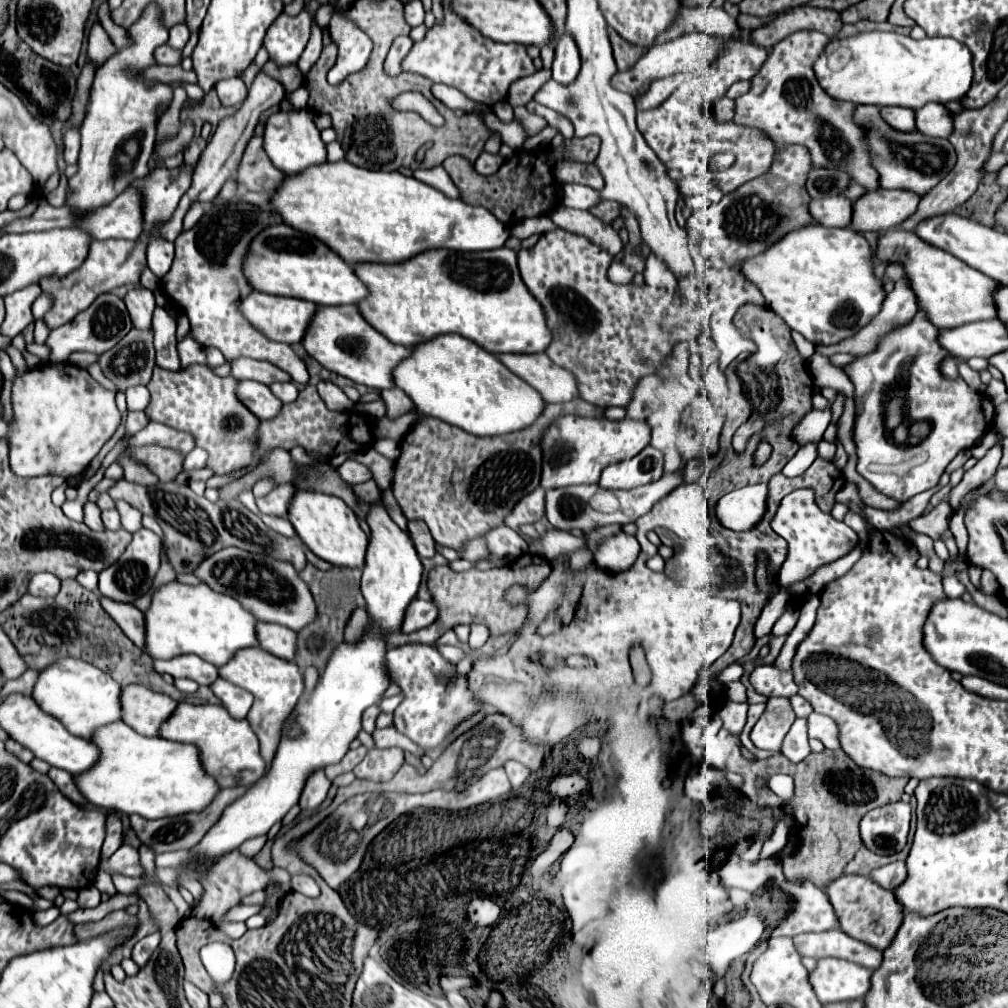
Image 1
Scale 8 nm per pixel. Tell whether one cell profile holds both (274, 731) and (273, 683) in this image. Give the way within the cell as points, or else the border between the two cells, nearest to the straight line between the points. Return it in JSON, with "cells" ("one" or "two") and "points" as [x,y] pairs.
{"cells":"one","points":[[278,707]]}

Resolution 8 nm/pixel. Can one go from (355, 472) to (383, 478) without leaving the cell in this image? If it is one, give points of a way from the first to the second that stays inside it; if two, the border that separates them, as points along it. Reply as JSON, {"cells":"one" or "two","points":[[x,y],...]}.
{"cells":"two","points":[[354,457],[356,461],[363,463],[364,465],[366,465],[366,467],[368,467],[368,469],[370,469],[373,475],[373,480]]}

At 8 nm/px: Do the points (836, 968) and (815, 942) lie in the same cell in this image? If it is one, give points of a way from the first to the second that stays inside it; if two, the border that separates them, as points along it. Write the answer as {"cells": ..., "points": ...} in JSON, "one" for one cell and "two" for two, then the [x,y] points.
{"cells":"two","points":[[817,960],[827,958],[843,959],[844,961],[851,961],[856,965],[861,965],[862,967],[867,967],[868,969],[873,970]]}

